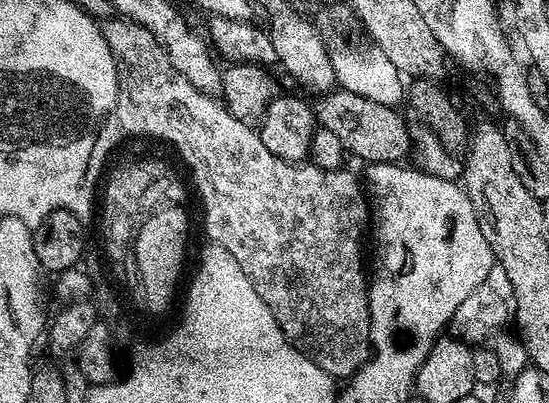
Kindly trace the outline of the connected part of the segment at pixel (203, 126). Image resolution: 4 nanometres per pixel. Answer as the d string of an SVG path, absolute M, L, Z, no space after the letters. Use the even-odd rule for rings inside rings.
M115 18L113 22L104 21L101 29L103 31L103 38L109 44L109 48L113 52L115 57L115 63L117 64L117 72L119 73L119 95L117 96L117 120L119 121L120 131L124 135L132 134L135 138L156 138L159 142L164 142L167 146L172 146L173 149L179 153L181 161L187 165L187 170L191 173L191 178L195 181L195 190L199 193L199 202L203 205L203 226L207 229L207 234L214 245L225 248L225 252L229 252L229 256L233 256L233 260L237 260L237 264L241 264L241 272L245 272L245 276L249 280L249 284L253 284L253 288L257 292L257 296L261 296L261 300L265 300L267 307L273 312L273 316L277 320L277 324L283 329L283 335L291 341L291 345L298 348L304 356L309 360L313 360L313 364L317 364L317 368L321 368L326 374L331 375L336 380L346 380L351 377L352 374L357 373L362 366L367 363L368 358L371 356L371 339L369 337L369 319L367 316L367 287L369 285L369 274L365 269L363 271L363 233L368 233L369 230L369 198L365 193L365 186L362 181L359 182L354 178L353 175L347 171L347 168L340 168L338 170L322 170L320 166L314 164L296 164L294 162L286 162L281 160L277 156L273 156L273 152L269 152L269 148L265 148L265 144L261 144L259 139L259 131L255 126L246 126L241 120L237 120L237 116L233 116L227 111L227 107L223 105L222 101L218 97L212 96L206 90L198 90L193 84L189 84L189 80L185 80L185 76L176 74L171 68L170 62L167 60L167 55L164 54L162 46L160 46L158 40L148 32L148 30L139 25L138 22L132 22Z

